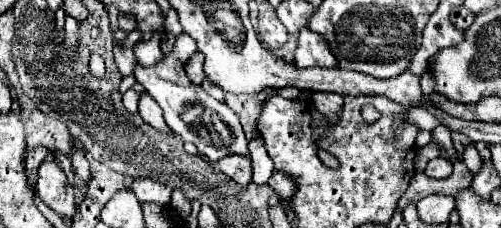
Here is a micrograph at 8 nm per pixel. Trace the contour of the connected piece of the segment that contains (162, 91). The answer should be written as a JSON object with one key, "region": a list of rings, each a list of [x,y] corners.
{"region":[[[179,34],[173,50],[163,54],[159,64],[151,68],[137,64],[133,76],[161,106],[163,118],[167,126],[175,132],[175,136],[179,136],[183,142],[193,142],[199,148],[199,152],[205,154],[211,162],[217,162],[227,154],[249,154],[243,128],[239,126],[239,118],[235,118],[233,110],[227,108],[223,102],[215,100],[213,96],[209,96],[199,84],[189,80],[185,64],[195,52],[197,52],[197,42],[187,34]]]}

